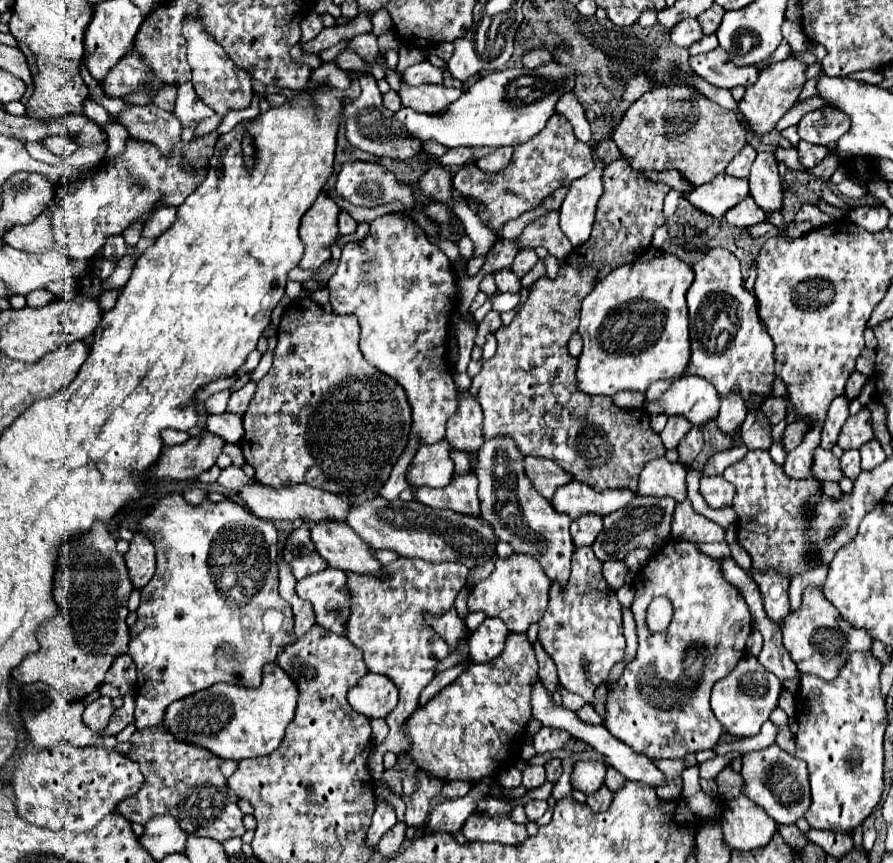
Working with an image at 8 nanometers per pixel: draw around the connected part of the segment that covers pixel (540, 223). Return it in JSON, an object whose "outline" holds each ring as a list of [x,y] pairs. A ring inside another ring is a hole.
{"outline":[[[550,211],[542,217],[538,217],[536,221],[532,221],[524,229],[524,233],[520,235],[520,239],[516,243],[520,247],[522,247],[522,243],[530,243],[530,249],[544,245],[548,249],[548,253],[554,257],[566,257],[572,251],[572,245],[568,243],[568,239],[560,231],[558,211]]]}

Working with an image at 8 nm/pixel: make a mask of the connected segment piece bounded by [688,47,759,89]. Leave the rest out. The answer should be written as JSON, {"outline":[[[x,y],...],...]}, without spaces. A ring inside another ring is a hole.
{"outline":[[[720,47],[710,53],[690,57],[688,63],[694,73],[698,73],[702,79],[722,89],[734,89],[738,85],[750,87],[759,76],[759,70],[754,66],[734,65],[730,55]]]}

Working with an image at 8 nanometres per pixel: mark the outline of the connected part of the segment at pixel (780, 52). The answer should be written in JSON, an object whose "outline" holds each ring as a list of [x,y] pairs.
{"outline":[[[782,39],[782,43],[778,45],[778,49],[774,51],[774,55],[770,55],[766,61],[758,63],[758,69],[764,69],[764,67],[768,67],[772,63],[778,63],[778,61],[784,61],[784,59],[788,59],[788,55],[790,55],[790,45],[788,45],[786,39]]]}

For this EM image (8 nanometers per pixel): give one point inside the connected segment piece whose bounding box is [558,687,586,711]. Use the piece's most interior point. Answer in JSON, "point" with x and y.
{"point":[573,702]}

